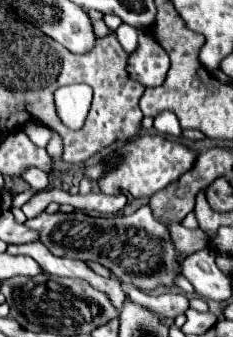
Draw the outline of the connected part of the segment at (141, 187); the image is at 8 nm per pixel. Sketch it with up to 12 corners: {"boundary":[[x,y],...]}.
{"boundary":[[139,136],[113,156],[123,162],[99,180],[105,194],[133,198],[163,190],[193,150],[165,136]]}

